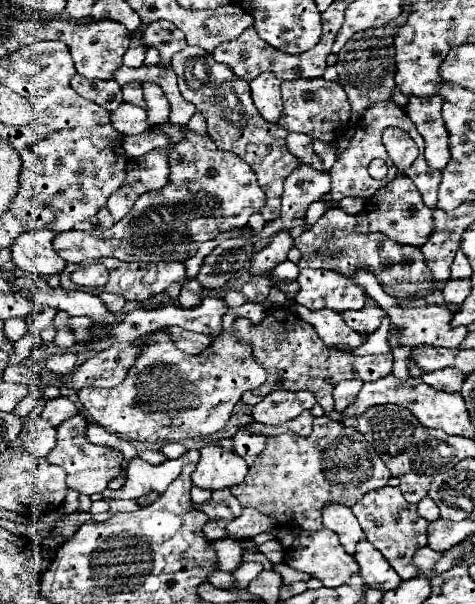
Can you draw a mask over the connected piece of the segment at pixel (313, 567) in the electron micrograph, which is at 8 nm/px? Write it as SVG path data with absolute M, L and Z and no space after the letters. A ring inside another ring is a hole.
M320 530L320 532L302 532L294 542L292 546L284 552L284 562L288 566L292 566L294 570L300 570L300 572L308 572L310 576L322 580L324 586L328 588L336 588L336 586L342 586L346 584L352 576L358 576L360 570L358 570L358 562L354 560L354 556L346 554L338 536L332 532L332 530Z

